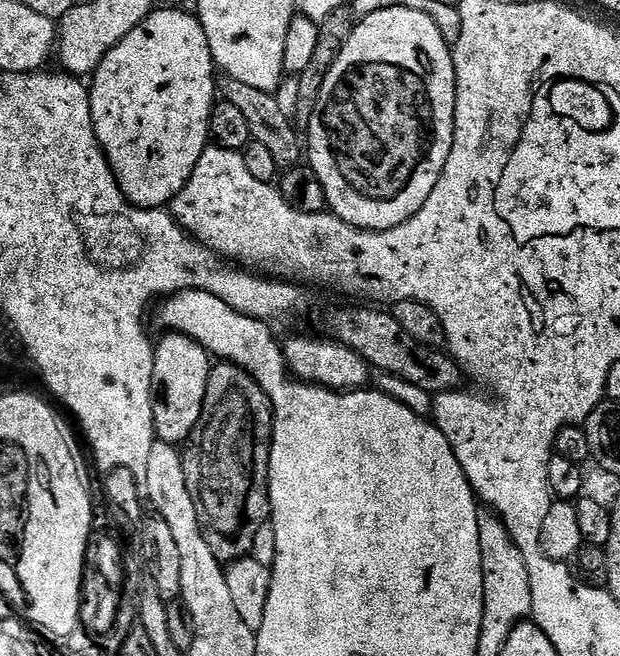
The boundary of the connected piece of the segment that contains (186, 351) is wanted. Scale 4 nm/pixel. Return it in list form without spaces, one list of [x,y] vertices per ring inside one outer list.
[[[164,334],[154,348],[152,387],[156,393],[152,402],[152,421],[157,441],[173,446],[184,441],[198,426],[202,402],[206,398],[206,382],[212,373],[213,361],[205,348],[179,334]]]

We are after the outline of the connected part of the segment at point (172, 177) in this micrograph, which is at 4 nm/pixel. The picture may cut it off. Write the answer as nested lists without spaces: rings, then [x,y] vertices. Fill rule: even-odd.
[[[157,7],[114,50],[102,58],[90,76],[88,102],[92,129],[112,168],[112,174],[125,199],[136,208],[171,205],[182,186],[194,174],[198,158],[209,147],[208,123],[212,105],[218,100],[218,72],[199,19],[176,8]]]

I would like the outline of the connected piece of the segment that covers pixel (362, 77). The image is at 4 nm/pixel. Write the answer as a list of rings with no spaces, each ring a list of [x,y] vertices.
[[[394,7],[378,10],[377,13],[361,19],[353,27],[348,39],[343,42],[339,54],[330,66],[319,92],[316,94],[316,105],[310,110],[308,120],[308,140],[306,136],[306,156],[320,189],[324,192],[324,203],[331,215],[360,228],[363,232],[385,232],[402,222],[406,222],[430,198],[434,186],[438,186],[438,178],[442,178],[442,170],[446,166],[446,158],[450,158],[450,150],[454,142],[454,106],[456,105],[456,75],[452,66],[452,49],[448,46],[439,28],[431,17],[419,8]]]

